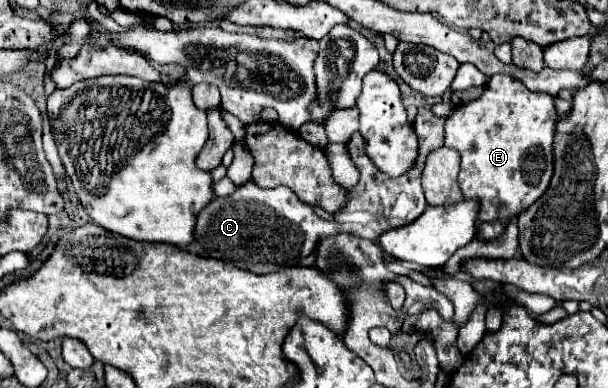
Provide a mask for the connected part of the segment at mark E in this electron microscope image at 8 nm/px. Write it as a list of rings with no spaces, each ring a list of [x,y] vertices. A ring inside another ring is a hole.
[[[494,75],[490,77],[490,81],[486,83],[486,89],[482,93],[482,97],[456,107],[448,117],[446,117],[446,131],[444,131],[444,145],[450,149],[456,149],[460,153],[460,175],[458,175],[458,183],[462,189],[462,195],[466,201],[478,201],[480,209],[478,209],[478,223],[490,223],[490,221],[504,221],[506,225],[518,217],[520,213],[524,213],[534,201],[538,201],[542,197],[542,193],[548,189],[550,179],[554,175],[554,165],[552,165],[552,141],[554,141],[554,131],[556,131],[556,121],[558,115],[554,111],[554,99],[546,93],[532,93],[530,89],[526,89],[518,79],[510,77],[510,75]]]

